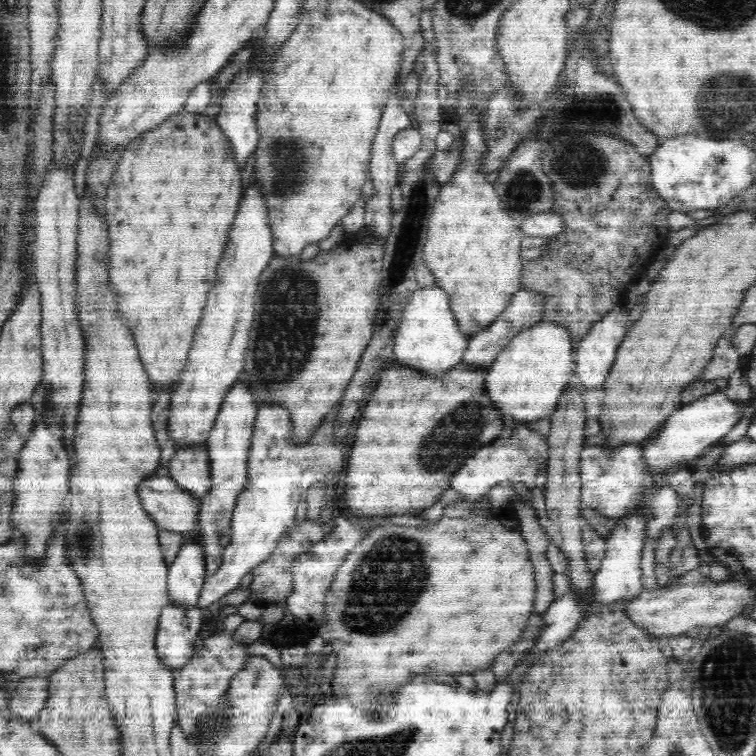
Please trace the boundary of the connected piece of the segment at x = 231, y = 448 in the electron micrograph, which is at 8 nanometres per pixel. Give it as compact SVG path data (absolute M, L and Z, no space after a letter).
M236 381L226 393L226 400L220 406L213 423L212 432L208 435L208 453L211 459L211 490L202 500L203 507L199 514L200 526L204 532L203 546L205 552L206 576L213 575L223 562L222 548L218 546L218 534L228 532L231 528L232 512L239 502L239 494L243 493L250 480L248 457L251 450L251 438L258 406L252 398L252 393L245 386L245 382Z

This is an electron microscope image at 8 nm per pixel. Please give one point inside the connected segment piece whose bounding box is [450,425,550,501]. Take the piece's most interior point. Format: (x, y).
(519, 458)

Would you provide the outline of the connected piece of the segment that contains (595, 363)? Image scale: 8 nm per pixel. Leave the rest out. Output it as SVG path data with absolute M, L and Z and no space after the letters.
M620 305L606 313L598 322L592 325L588 334L580 340L579 347L574 350L575 362L574 372L585 388L594 390L604 386L605 379L608 378L609 368L616 358L617 347L620 346L621 339L625 336L625 331L629 326L629 310Z

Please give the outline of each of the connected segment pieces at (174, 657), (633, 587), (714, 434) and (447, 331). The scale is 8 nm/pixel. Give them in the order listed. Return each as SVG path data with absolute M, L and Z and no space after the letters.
M168 604L161 612L155 632L155 649L160 659L174 671L192 658L194 641L203 626L199 609Z
M644 507L638 512L626 513L620 517L620 524L614 528L612 535L606 539L607 552L602 559L598 572L595 573L594 587L596 592L595 602L597 604L612 604L618 600L631 602L636 599L642 590L640 575L642 574L642 550L647 542L647 523L644 517Z
M718 390L676 409L674 414L667 418L662 430L654 438L650 438L648 442L640 445L647 464L653 466L661 474L657 490L663 488L662 476L666 475L668 470L676 465L685 467L689 461L700 457L706 448L711 447L714 442L718 442L722 436L730 432L745 413L748 404L750 401L736 404L728 398L726 393Z
M438 285L418 288L409 296L403 310L403 317L395 334L393 358L400 366L420 374L440 376L440 372L448 372L462 362L469 339L457 328L444 290Z

